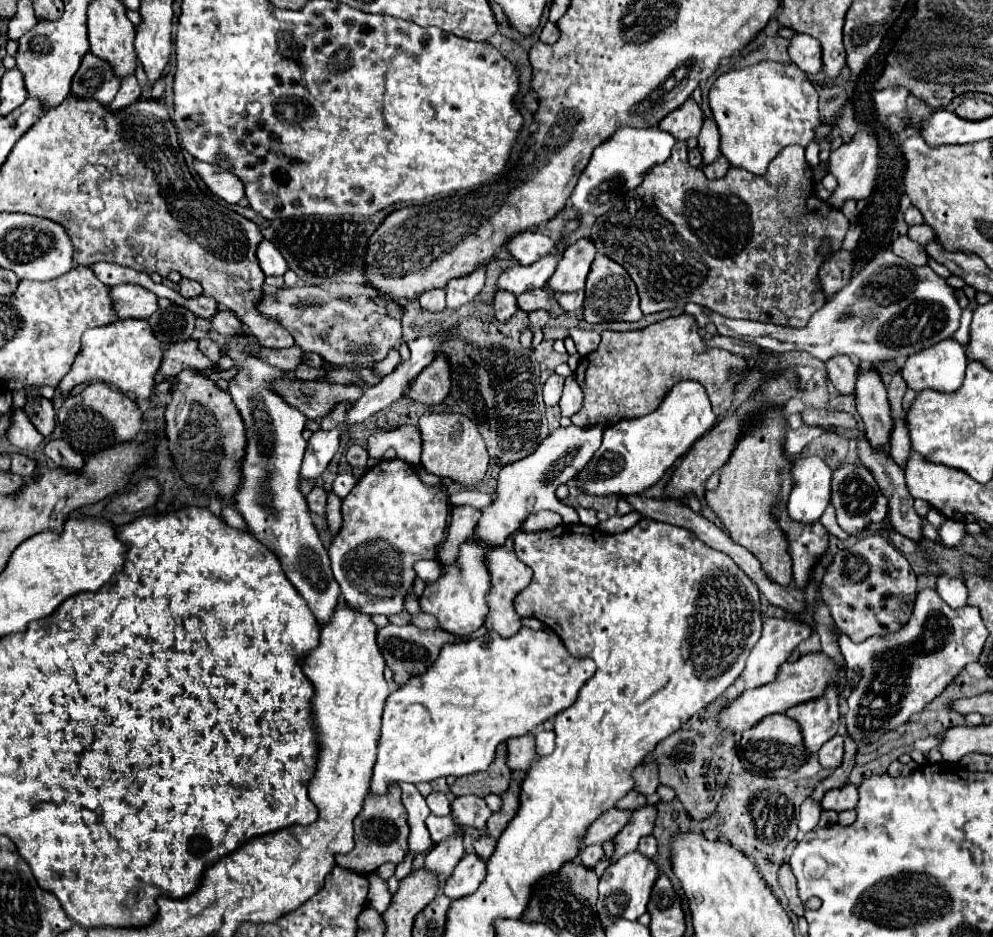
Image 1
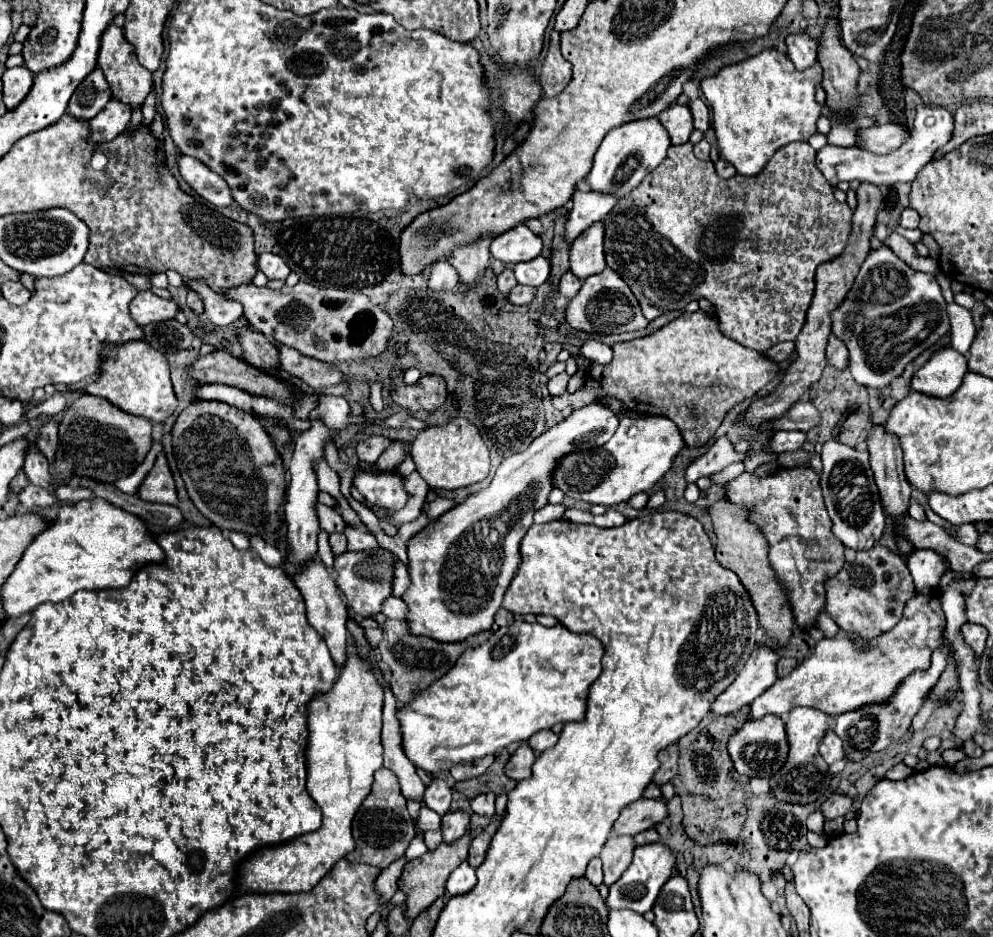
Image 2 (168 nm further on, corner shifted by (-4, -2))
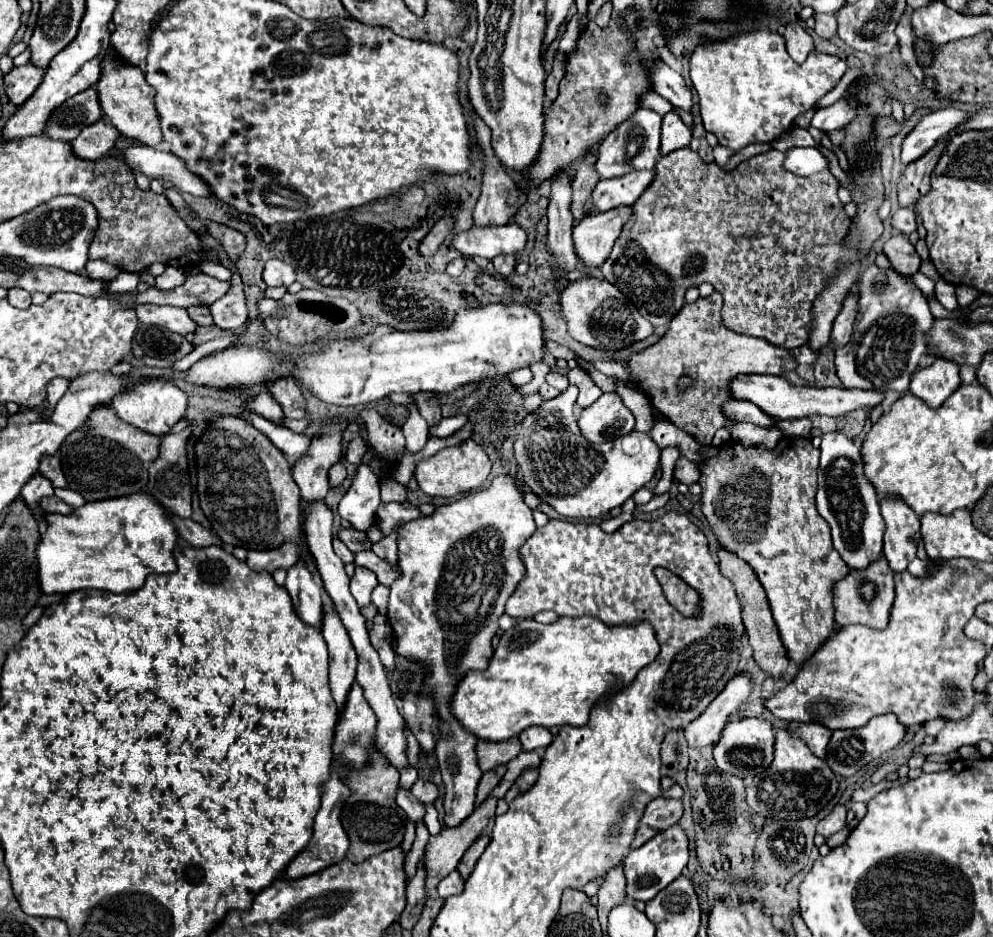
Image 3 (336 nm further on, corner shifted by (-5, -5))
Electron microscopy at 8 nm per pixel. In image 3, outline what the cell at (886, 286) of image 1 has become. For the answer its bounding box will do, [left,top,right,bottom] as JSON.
[834,265,932,391]

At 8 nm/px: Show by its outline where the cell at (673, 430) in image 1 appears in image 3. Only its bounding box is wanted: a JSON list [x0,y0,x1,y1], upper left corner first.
[514,385,660,519]

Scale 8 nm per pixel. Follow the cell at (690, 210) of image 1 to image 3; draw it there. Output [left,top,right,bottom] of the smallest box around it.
[600,147,858,349]

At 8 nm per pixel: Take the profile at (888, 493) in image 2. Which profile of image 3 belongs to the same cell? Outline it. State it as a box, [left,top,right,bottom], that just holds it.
[880,499,920,573]

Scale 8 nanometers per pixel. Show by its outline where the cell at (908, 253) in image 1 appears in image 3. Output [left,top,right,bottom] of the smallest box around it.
[884,235,920,275]

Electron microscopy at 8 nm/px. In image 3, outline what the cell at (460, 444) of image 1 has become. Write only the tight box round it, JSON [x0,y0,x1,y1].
[414,441,490,497]

